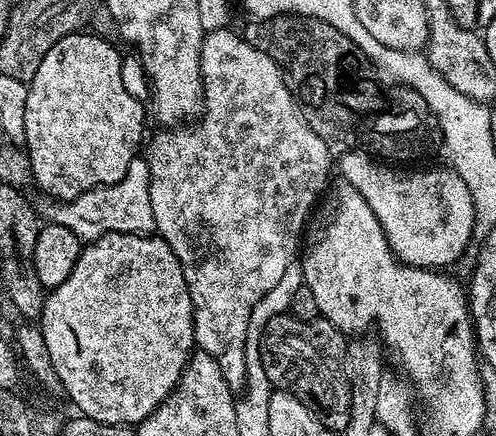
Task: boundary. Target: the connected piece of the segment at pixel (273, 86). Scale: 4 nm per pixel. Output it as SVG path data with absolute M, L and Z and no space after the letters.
M223 26L216 27L211 30L215 32L208 31L203 38L199 58L199 74L203 79L201 119L194 126L175 126L170 130L159 130L163 132L157 133L152 138L151 145L149 145L150 140L146 145L145 159L151 175L149 202L153 202L155 232L163 237L163 241L173 250L173 254L177 254L177 258L181 262L181 270L185 274L189 298L195 311L195 343L198 351L209 354L209 358L213 358L213 362L217 362L217 366L221 368L221 378L225 378L232 393L239 394L247 385L245 346L249 342L247 332L252 331L253 306L257 306L257 302L261 302L261 298L265 298L265 294L269 294L269 290L273 290L273 286L277 286L277 282L285 274L285 270L300 255L301 237L304 235L305 225L316 207L321 193L328 187L327 171L330 168L332 171L333 156L327 143L307 125L306 116L297 107L295 97L285 86L281 70L273 62L273 58L269 58L269 54L261 54L261 50L249 46L249 42L243 39L238 31L226 32L225 29L226 27Z

